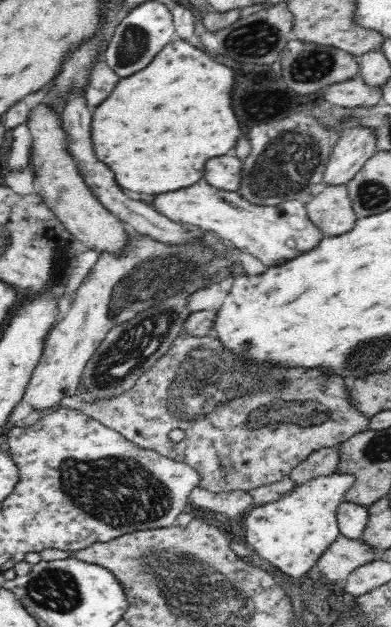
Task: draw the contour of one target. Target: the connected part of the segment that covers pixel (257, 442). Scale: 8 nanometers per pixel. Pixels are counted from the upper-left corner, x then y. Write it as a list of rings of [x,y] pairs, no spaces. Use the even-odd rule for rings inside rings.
[[[182,332],[179,337],[175,338],[170,350],[162,358],[159,358],[150,370],[141,374],[141,377],[130,390],[123,393],[120,398],[97,400],[95,404],[88,404],[74,395],[60,402],[58,406],[66,406],[82,411],[84,414],[99,420],[102,424],[117,430],[122,436],[125,436],[138,446],[156,451],[166,458],[174,459],[176,462],[186,463],[186,465],[194,467],[194,470],[198,471],[198,475],[200,475],[198,486],[212,493],[229,493],[233,490],[249,491],[259,486],[280,482],[285,476],[289,476],[292,469],[310,457],[314,451],[339,447],[342,442],[346,442],[354,434],[366,431],[369,428],[369,420],[351,404],[348,388],[340,377],[326,376],[322,374],[320,369],[317,371],[304,371],[304,369],[298,368],[266,370],[266,368],[256,368],[256,366],[248,363],[244,365],[244,363],[240,363],[238,359],[234,359],[228,351],[224,350],[224,347],[220,345],[220,341],[214,337],[214,334],[192,337],[192,335]],[[174,428],[181,428],[184,431],[184,438],[179,442],[174,442],[168,437],[168,434]]]

